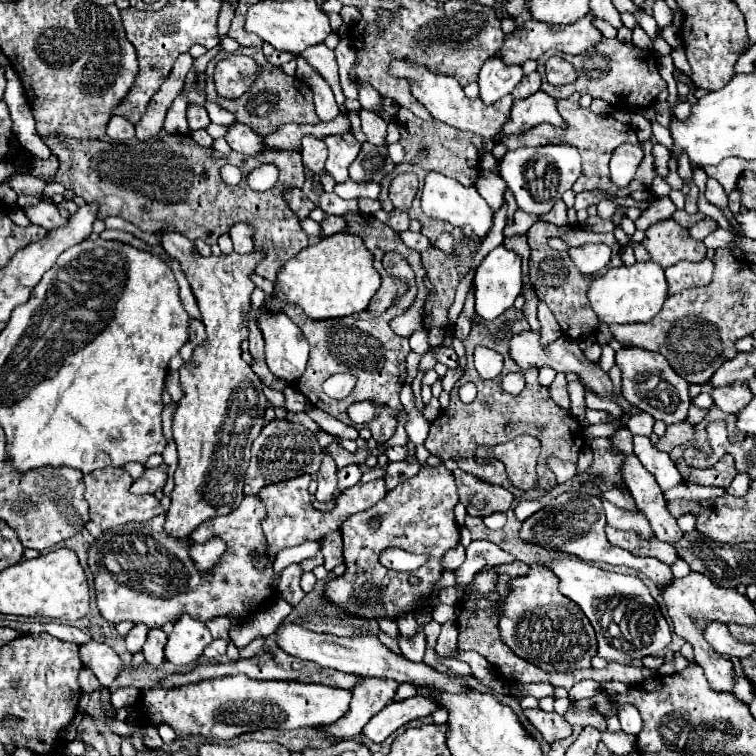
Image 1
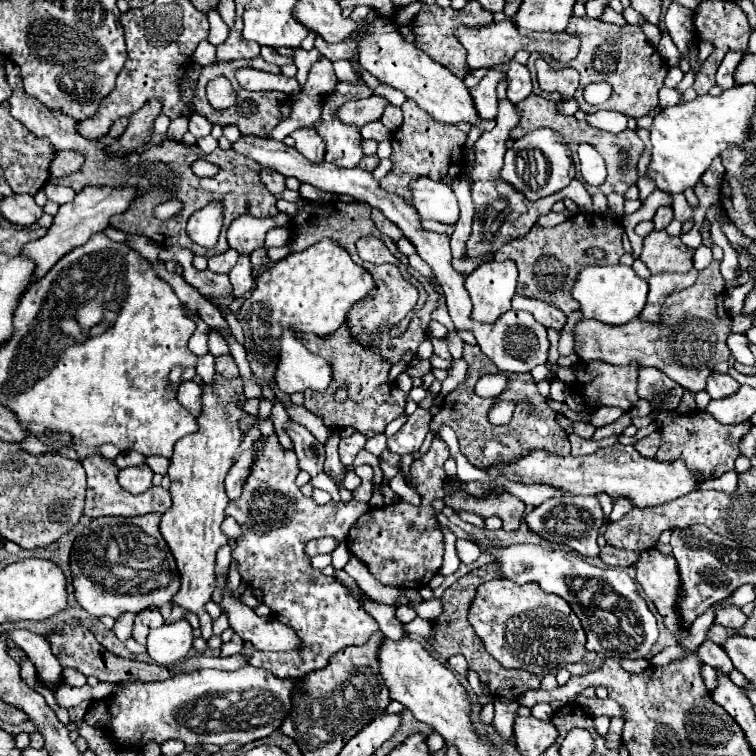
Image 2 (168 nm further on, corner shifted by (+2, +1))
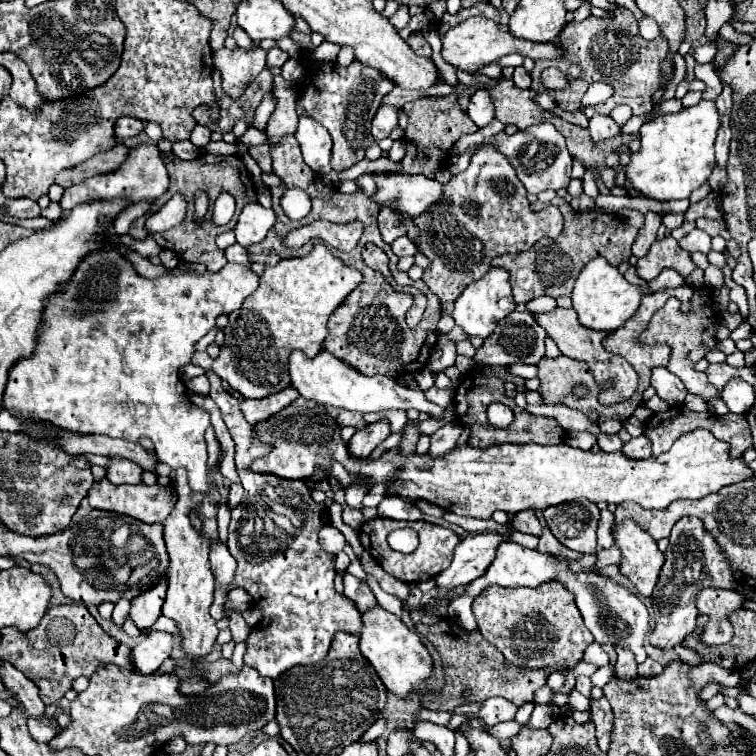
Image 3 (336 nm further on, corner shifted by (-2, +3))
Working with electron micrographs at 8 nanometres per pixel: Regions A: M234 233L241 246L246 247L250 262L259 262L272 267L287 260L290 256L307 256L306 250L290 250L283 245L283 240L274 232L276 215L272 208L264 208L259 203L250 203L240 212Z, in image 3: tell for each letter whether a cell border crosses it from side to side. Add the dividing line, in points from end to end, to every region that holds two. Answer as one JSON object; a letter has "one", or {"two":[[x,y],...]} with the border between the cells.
{"A":{"two":[[273,225],[261,241],[246,247]]}}

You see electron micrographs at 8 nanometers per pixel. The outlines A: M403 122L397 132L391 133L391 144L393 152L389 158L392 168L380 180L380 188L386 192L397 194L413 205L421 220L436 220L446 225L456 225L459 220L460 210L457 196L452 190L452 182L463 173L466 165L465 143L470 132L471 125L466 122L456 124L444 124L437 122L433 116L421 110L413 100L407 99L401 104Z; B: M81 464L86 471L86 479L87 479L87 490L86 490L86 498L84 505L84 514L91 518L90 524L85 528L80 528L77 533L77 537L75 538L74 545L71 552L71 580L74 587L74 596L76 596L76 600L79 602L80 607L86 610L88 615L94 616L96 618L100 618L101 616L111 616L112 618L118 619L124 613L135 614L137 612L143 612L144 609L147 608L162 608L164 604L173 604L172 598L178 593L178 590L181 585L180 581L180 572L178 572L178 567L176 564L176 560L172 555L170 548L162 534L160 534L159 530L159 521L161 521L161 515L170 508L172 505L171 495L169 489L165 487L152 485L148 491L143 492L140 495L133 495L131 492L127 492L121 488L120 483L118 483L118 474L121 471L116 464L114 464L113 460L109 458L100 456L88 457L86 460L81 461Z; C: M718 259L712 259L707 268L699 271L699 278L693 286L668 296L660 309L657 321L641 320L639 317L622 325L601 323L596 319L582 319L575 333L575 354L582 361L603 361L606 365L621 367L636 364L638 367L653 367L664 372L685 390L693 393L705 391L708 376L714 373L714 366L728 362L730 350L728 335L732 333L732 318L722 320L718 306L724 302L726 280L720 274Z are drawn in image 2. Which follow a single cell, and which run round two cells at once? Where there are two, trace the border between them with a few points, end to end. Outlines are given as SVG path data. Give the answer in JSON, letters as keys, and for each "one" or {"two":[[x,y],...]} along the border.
{"A":{"two":[[450,185],[447,182],[432,179],[425,175],[420,177],[409,188],[413,204]]},"B":{"two":[[160,515],[156,511],[151,511],[138,515],[104,515],[91,519]]},"C":"one"}

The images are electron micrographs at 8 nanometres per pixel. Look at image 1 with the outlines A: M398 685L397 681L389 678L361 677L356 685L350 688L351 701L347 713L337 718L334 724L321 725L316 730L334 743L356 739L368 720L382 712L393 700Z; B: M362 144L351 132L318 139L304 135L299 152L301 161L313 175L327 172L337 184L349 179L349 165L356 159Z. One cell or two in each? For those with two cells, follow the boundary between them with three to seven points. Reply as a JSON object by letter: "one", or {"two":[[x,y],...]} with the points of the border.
{"A":"one","B":{"two":[[323,139],[326,147],[325,171]]}}

